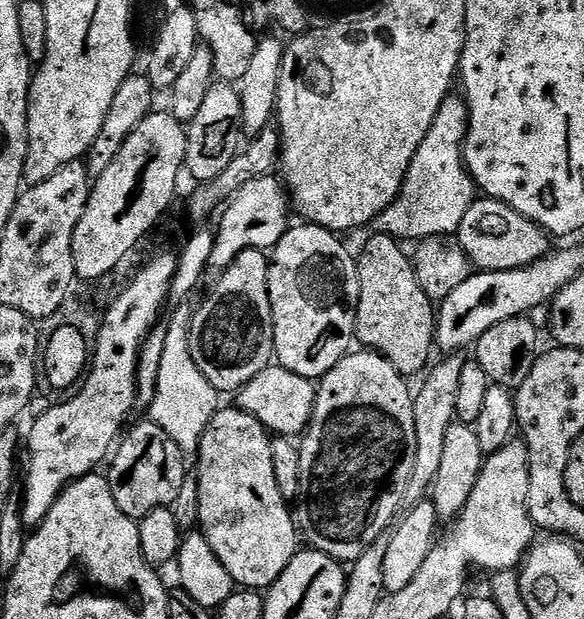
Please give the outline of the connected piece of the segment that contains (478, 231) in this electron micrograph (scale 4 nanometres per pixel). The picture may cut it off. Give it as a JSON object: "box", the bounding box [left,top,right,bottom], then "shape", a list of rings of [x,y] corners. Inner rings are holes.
{"box":[458,199,550,273],"shape":[[[477,199],[462,218],[458,234],[466,255],[477,270],[493,273],[521,269],[550,252],[550,234],[538,223],[526,219],[506,203],[491,199]]]}

